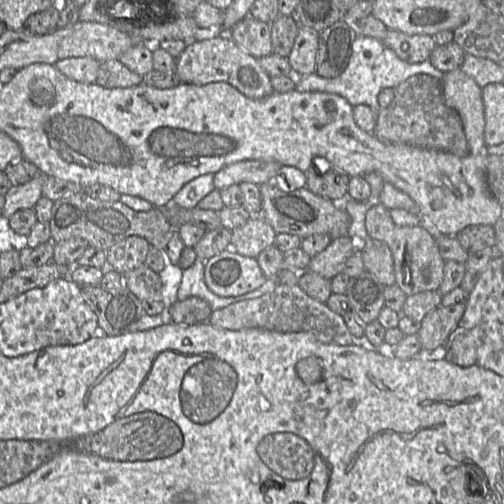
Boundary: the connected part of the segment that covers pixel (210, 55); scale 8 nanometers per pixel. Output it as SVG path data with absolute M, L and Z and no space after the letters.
M214 37L188 44L176 58L175 73L181 83L206 85L226 82L251 99L262 99L274 92L271 76L263 69L258 59L227 37Z

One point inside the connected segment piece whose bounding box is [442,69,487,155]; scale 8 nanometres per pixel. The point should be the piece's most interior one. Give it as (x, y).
(461, 92)

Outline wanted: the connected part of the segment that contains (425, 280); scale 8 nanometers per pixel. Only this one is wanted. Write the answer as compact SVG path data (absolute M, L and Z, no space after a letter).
M382 203L369 207L365 226L372 239L382 241L390 248L394 258L396 284L407 296L428 290L436 291L440 287L444 277L445 260L440 254L435 238L425 228L396 225L390 216L390 210Z

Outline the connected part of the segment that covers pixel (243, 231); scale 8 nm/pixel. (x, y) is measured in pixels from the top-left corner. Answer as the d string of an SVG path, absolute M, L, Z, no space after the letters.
M252 216L245 225L232 230L230 248L246 257L256 258L264 249L274 245L277 233L262 216Z

